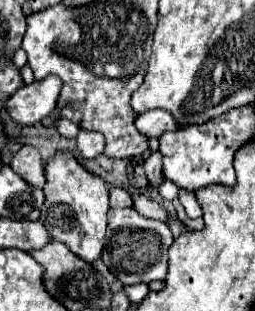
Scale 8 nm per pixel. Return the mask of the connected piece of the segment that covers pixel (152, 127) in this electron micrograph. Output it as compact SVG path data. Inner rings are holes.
M149 110L147 114L141 114L135 120L135 126L141 134L157 138L157 136L161 136L163 130L175 130L177 122L165 110Z

